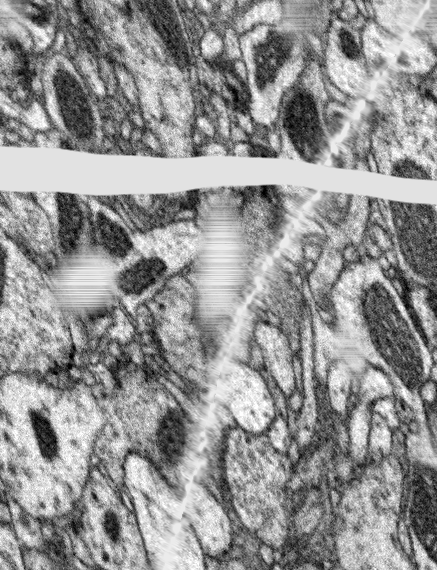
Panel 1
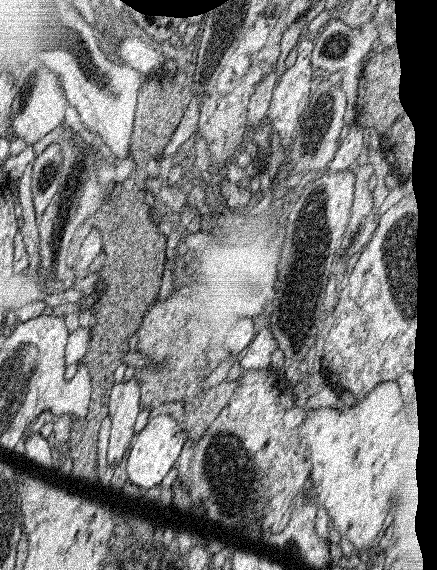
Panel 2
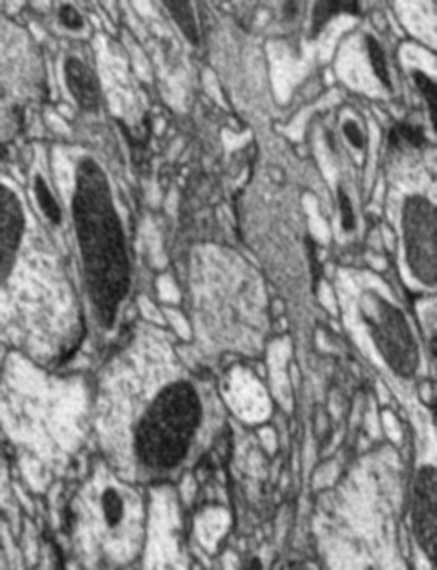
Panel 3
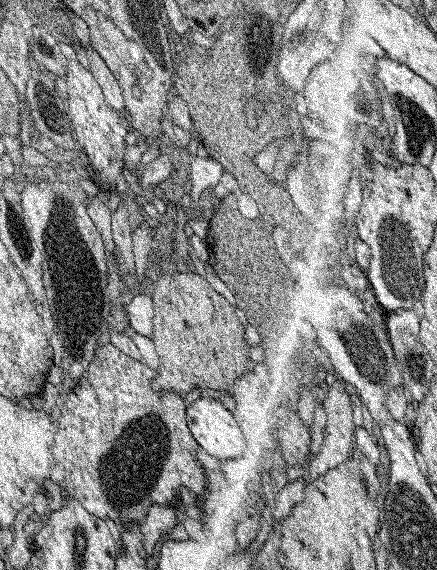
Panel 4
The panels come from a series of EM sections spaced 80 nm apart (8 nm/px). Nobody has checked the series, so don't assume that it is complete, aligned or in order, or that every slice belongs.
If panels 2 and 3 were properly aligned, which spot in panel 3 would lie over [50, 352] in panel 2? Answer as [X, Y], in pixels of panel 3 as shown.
[356, 305]

